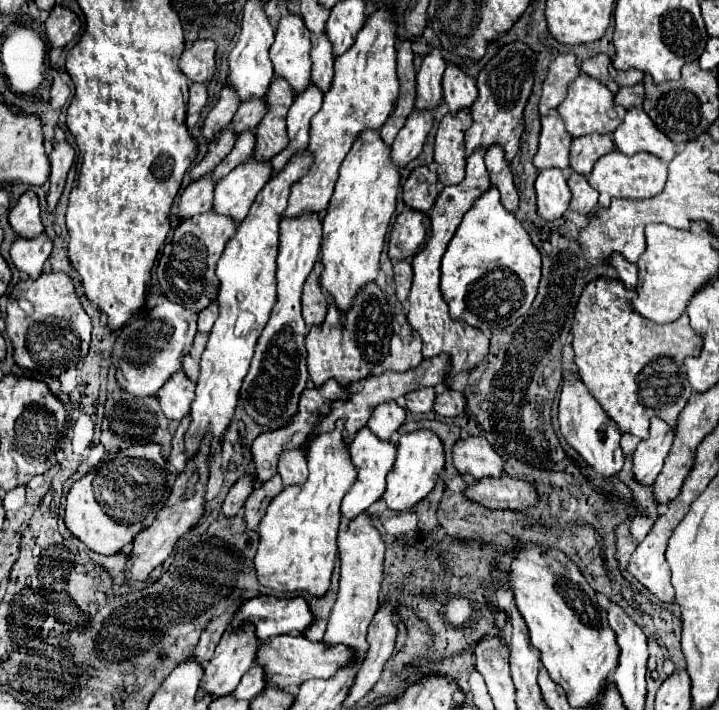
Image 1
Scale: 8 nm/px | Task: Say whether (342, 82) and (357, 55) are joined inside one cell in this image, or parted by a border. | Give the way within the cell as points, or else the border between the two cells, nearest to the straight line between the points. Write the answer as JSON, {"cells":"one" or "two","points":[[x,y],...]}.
{"cells":"one","points":[[346,67]]}

